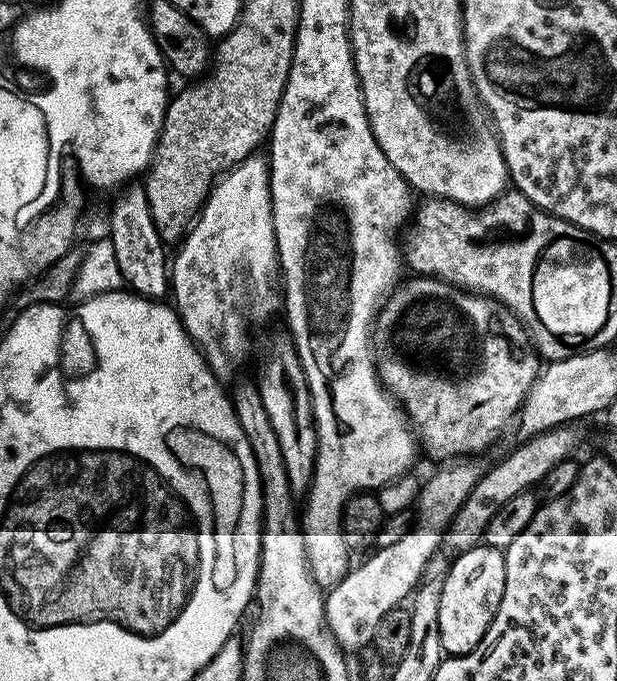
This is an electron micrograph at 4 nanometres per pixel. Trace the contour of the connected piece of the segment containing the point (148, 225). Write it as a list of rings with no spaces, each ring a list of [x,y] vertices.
[[[140,182],[129,183],[120,194],[112,204],[107,232],[114,242],[118,270],[122,270],[125,285],[137,296],[147,296],[149,300],[159,301],[170,292],[170,264],[166,256],[164,260],[166,245],[159,236],[151,210],[148,208],[145,185]]]

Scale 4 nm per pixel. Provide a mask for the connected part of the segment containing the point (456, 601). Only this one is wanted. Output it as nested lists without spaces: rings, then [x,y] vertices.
[[[477,546],[459,553],[451,561],[448,577],[442,586],[442,602],[438,606],[438,630],[448,656],[465,656],[486,634],[502,602],[506,586],[506,562],[499,548]]]

